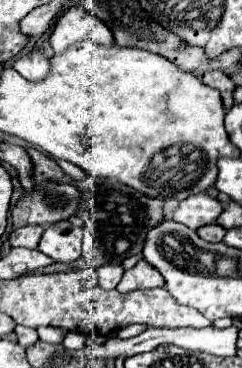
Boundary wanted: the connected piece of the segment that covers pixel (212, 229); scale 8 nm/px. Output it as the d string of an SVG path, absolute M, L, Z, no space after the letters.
M216 223L204 225L204 227L198 229L196 233L198 233L204 241L210 241L210 243L218 243L218 241L222 241L222 237L226 235L226 231L224 231L220 225L216 225Z

